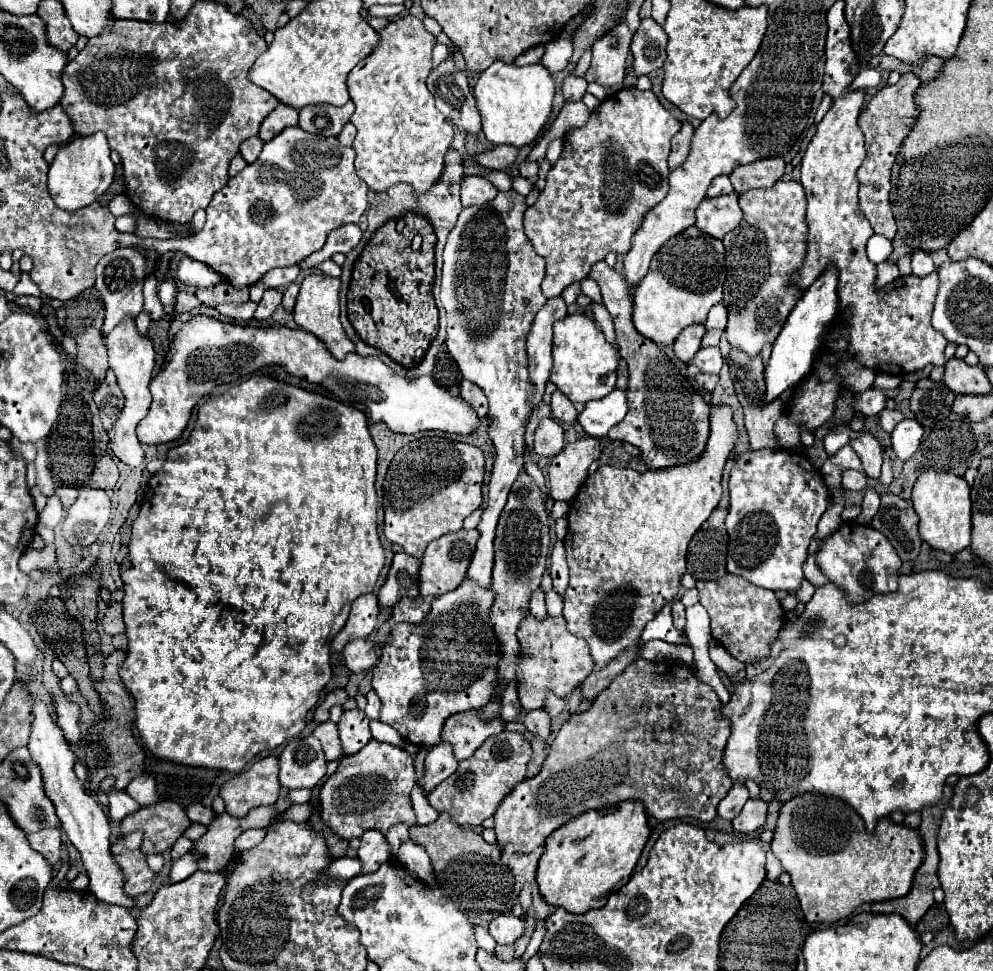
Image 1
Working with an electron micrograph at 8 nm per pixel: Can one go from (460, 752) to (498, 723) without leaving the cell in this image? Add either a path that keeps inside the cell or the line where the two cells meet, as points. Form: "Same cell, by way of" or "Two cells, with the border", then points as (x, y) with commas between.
Same cell, by way of (464, 751), (475, 742)

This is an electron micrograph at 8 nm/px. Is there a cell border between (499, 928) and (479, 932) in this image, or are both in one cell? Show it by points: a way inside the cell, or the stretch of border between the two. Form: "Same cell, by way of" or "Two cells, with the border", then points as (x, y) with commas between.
Two cells, with the border (486, 926), (489, 930), (489, 933), (494, 937), (497, 944)

